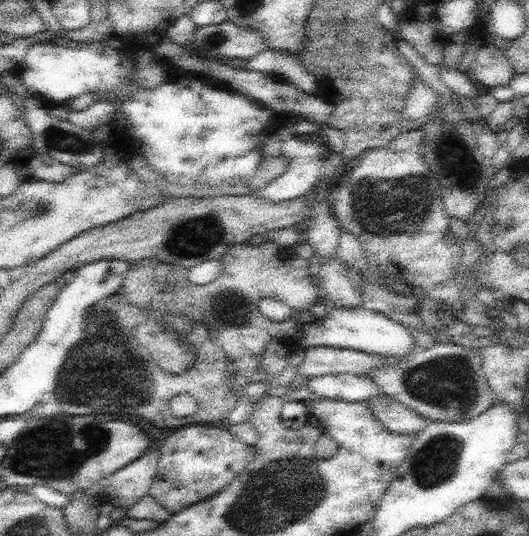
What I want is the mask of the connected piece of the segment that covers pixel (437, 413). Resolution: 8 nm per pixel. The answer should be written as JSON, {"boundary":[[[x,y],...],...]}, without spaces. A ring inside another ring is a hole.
{"boundary":[[[437,342],[431,348],[411,354],[407,361],[379,367],[365,376],[373,378],[383,393],[416,411],[425,420],[445,423],[473,421],[496,401],[484,375],[481,352],[482,348],[469,349],[454,342]]]}

